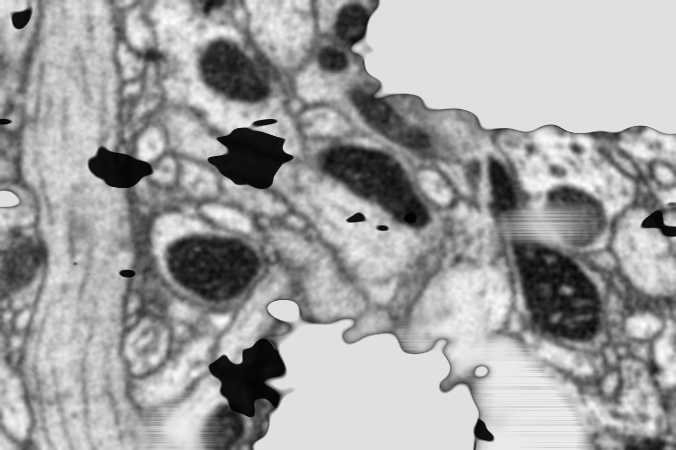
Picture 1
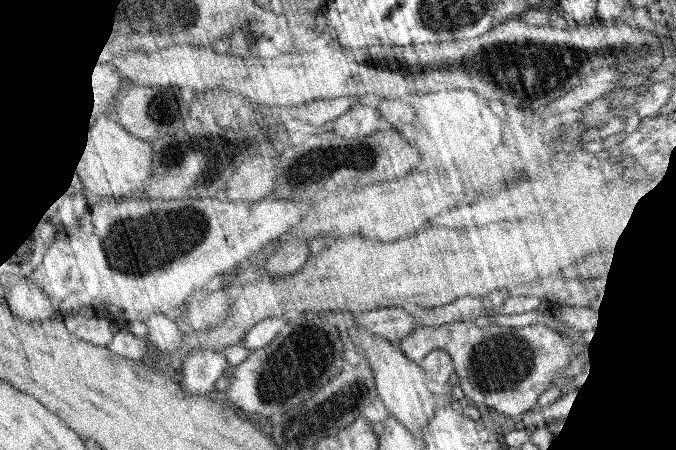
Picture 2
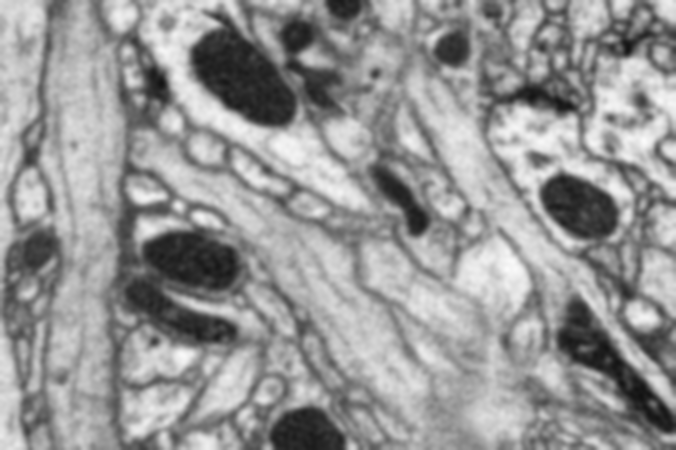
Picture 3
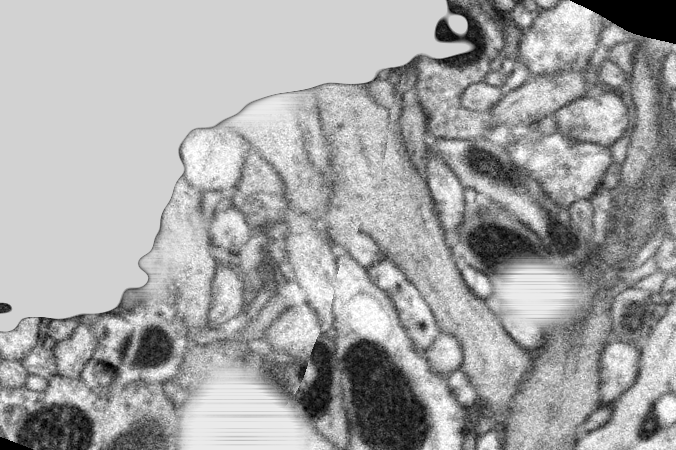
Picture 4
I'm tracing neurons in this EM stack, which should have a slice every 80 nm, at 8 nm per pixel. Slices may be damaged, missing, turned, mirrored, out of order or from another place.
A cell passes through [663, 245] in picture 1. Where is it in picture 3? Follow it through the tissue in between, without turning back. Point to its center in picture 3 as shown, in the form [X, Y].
[662, 278]

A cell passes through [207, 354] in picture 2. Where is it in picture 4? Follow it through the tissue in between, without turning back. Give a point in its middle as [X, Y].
[524, 329]

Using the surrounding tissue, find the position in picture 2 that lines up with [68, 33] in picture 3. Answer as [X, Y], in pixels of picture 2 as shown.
[26, 369]

